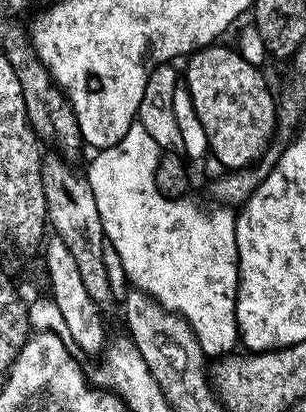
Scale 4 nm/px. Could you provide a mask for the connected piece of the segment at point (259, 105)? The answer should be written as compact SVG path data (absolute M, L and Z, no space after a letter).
M211 45L199 47L185 60L184 84L191 95L195 106L196 117L200 117L200 125L204 125L204 133L208 133L209 154L222 163L223 168L235 169L247 167L257 162L264 153L270 139L274 135L276 95L266 84L266 79L259 68L244 61L244 57L233 46Z

